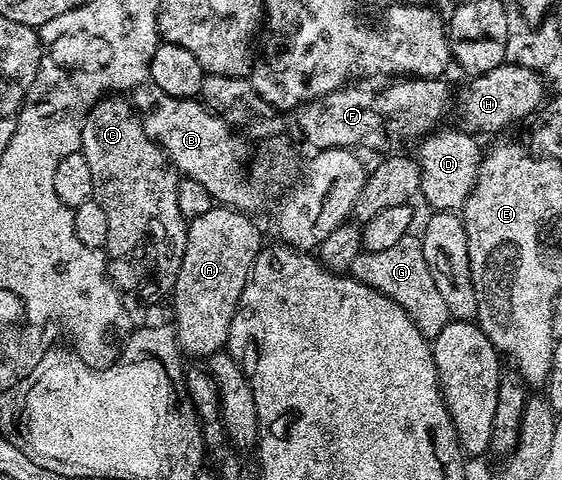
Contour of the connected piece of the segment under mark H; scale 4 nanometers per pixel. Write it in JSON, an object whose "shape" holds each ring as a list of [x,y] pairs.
{"shape":[[[501,63],[485,74],[468,79],[467,89],[459,96],[458,122],[467,132],[499,132],[514,120],[523,120],[535,107],[544,103],[545,85],[542,78],[531,68]]]}

